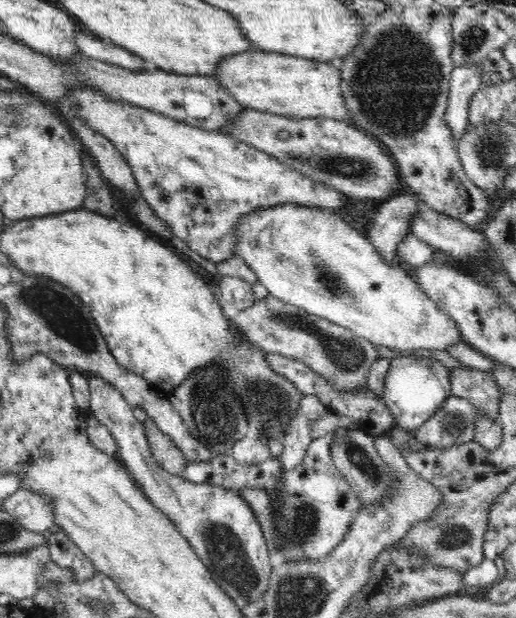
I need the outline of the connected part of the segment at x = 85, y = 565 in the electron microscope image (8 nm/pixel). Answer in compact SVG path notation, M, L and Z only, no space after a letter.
M60 529L47 534L51 561L63 569L74 571L75 579L82 581L92 577L97 570L83 551Z

